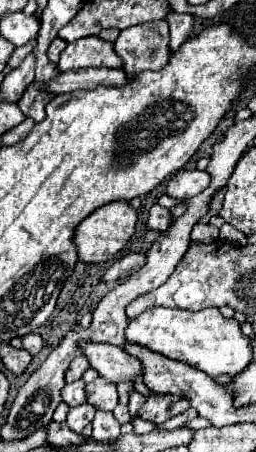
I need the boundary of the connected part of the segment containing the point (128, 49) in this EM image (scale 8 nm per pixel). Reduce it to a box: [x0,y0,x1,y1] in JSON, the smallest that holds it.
[114,20,170,76]

